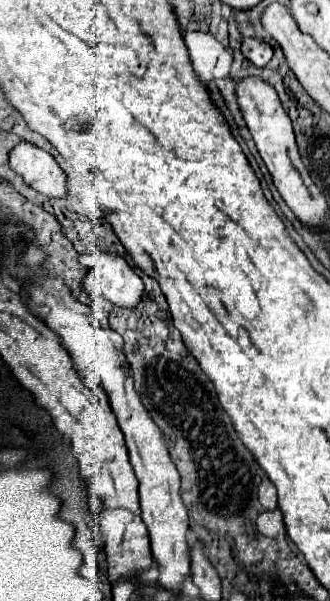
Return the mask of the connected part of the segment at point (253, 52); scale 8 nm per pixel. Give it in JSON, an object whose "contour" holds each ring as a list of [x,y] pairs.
{"contour":[[[244,37],[241,44],[243,57],[247,61],[251,61],[255,67],[265,67],[271,57],[273,57],[273,49],[269,43],[261,41],[261,39],[253,39],[253,37]]]}

